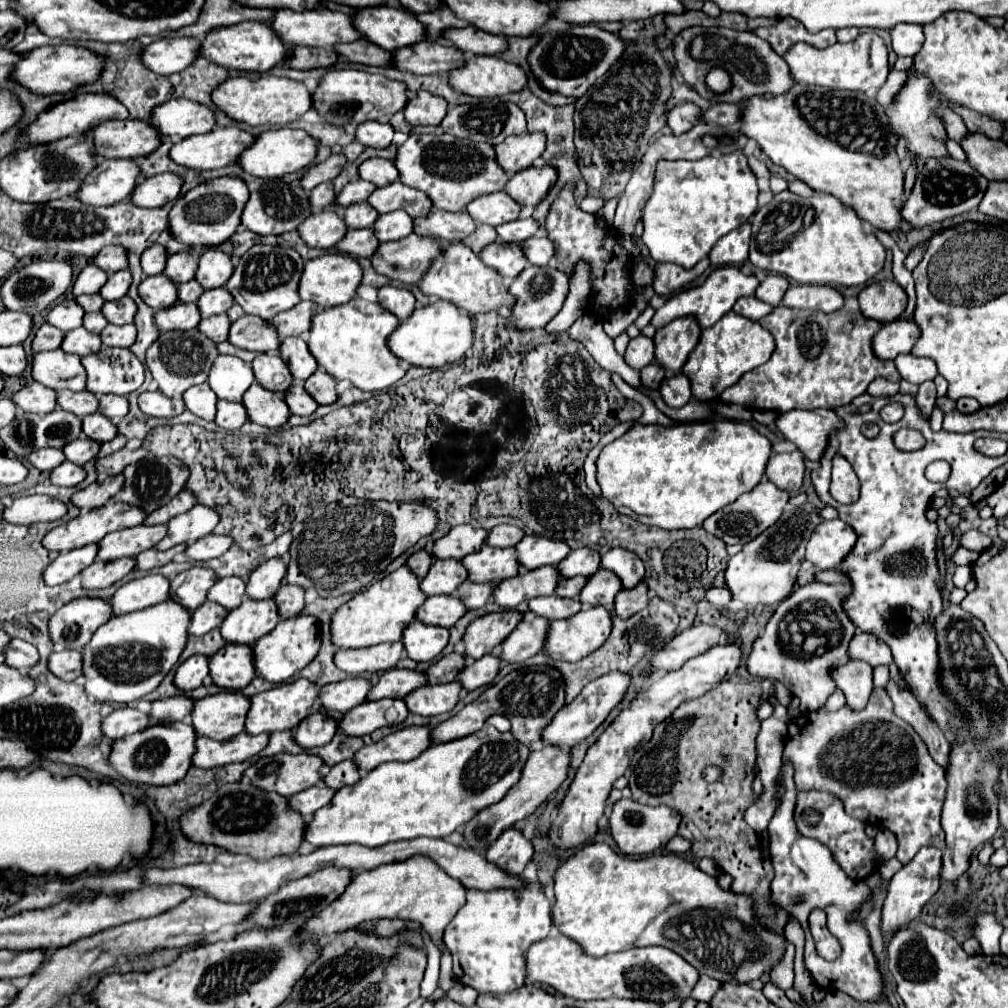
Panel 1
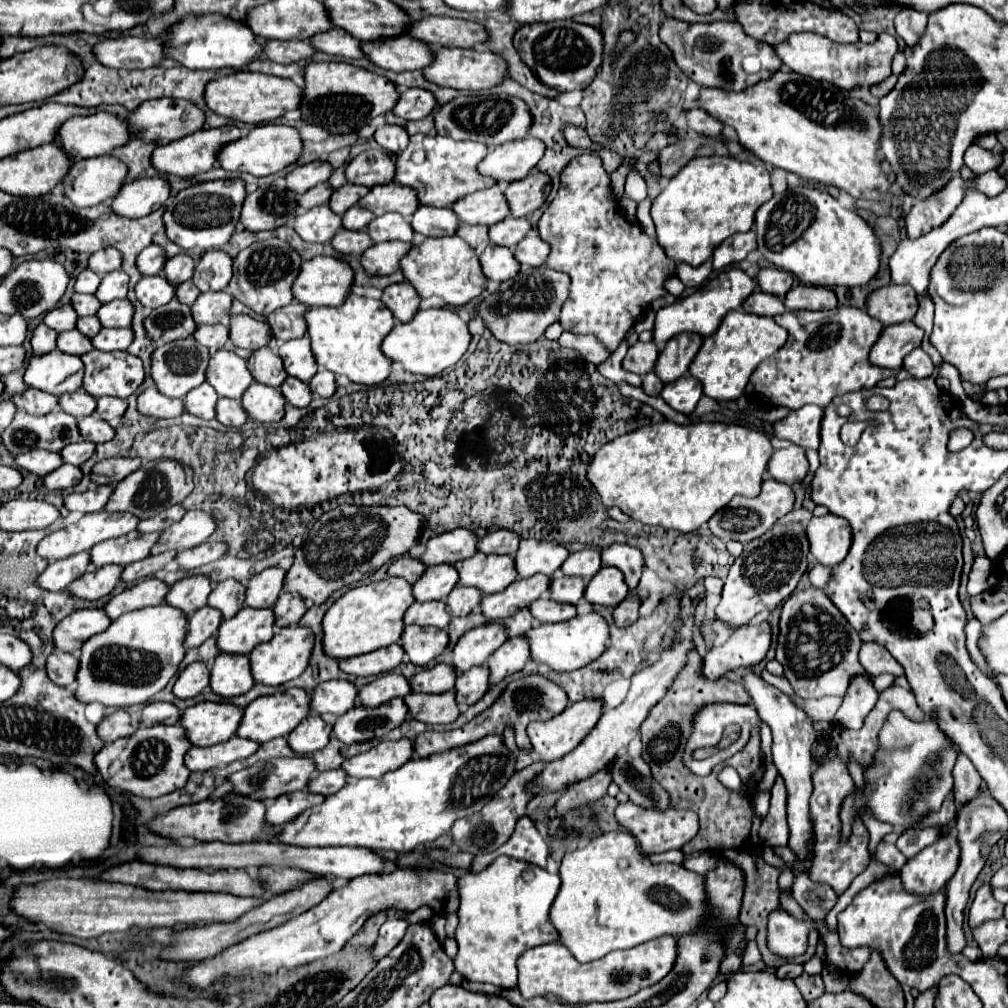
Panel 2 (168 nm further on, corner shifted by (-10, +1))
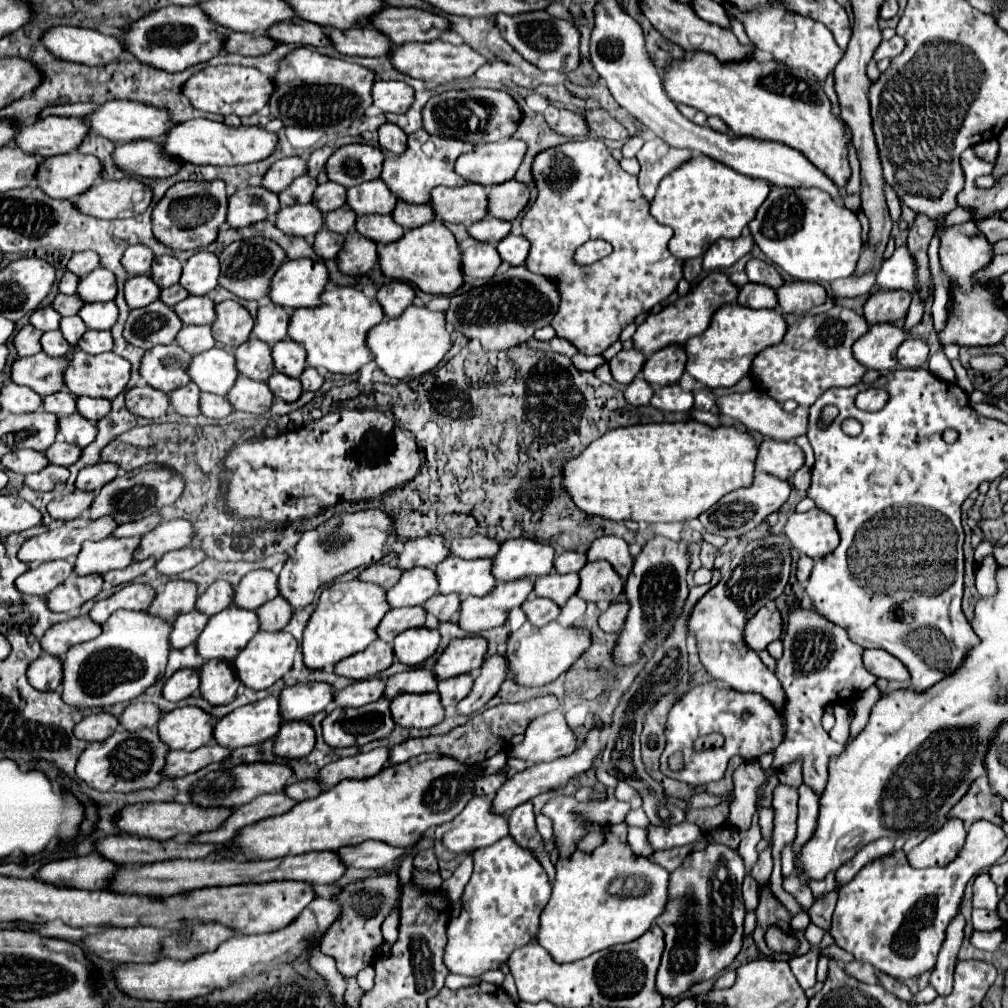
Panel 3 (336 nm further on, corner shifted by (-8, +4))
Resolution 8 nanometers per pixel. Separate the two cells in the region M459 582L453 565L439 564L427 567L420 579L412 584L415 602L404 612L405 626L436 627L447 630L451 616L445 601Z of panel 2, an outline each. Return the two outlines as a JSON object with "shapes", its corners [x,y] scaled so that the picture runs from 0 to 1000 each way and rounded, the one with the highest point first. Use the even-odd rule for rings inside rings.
{"shapes":[[[[436,560],[424,563],[417,574],[409,579],[409,591],[412,597],[442,596],[444,590],[455,577],[454,567],[449,561]]],[[[440,596],[409,597],[408,602],[401,607],[400,618],[402,621],[413,620],[417,622],[433,622],[443,625],[447,611],[443,606]]]]}

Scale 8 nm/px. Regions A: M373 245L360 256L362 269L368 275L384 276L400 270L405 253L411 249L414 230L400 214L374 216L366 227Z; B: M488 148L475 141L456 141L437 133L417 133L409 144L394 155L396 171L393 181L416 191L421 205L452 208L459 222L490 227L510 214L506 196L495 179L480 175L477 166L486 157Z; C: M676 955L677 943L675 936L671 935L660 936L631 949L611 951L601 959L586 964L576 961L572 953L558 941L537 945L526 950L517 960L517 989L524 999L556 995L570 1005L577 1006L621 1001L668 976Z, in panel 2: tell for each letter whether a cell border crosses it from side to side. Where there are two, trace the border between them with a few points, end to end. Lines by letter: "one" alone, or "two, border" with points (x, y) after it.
A: two, border (410, 243), (394, 239), (383, 240), (373, 244)
B: two, border (495, 183), (480, 190), (473, 190), (469, 194), (458, 198), (451, 207)
C: one

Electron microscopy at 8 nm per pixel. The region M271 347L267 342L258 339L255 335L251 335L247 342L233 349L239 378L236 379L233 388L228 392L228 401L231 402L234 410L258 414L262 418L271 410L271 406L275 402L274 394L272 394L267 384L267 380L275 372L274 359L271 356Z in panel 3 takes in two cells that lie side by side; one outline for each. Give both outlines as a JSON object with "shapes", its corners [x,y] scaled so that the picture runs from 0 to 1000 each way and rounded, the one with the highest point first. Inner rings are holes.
{"shapes":[[[[249,332],[245,339],[231,346],[237,372],[244,372],[254,379],[265,380],[272,371],[272,356],[269,353],[269,342]]],[[[237,372],[231,385],[226,389],[226,398],[232,407],[256,411],[262,415],[269,407],[273,394],[265,380],[254,379],[244,372]]]]}

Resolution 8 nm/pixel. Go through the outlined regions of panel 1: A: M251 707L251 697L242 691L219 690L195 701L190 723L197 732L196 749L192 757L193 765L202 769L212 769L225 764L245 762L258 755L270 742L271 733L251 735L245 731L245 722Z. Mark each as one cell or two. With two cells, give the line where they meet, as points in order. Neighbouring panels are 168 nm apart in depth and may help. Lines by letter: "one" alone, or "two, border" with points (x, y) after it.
A: two, border (245, 731), (240, 731), (224, 740), (216, 740), (200, 734), (197, 735)

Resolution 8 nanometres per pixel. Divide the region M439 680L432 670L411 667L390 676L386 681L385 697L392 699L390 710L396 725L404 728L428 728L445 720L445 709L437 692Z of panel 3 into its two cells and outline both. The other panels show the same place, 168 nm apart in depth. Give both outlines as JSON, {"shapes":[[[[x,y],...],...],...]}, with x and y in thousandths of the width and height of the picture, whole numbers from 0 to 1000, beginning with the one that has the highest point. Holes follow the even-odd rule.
{"shapes":[[[[408,662],[387,671],[383,676],[382,691],[391,693],[401,688],[424,688],[434,686],[436,675],[429,665]]],[[[434,686],[392,690],[387,704],[392,718],[405,723],[425,722],[441,714],[441,703]]]]}

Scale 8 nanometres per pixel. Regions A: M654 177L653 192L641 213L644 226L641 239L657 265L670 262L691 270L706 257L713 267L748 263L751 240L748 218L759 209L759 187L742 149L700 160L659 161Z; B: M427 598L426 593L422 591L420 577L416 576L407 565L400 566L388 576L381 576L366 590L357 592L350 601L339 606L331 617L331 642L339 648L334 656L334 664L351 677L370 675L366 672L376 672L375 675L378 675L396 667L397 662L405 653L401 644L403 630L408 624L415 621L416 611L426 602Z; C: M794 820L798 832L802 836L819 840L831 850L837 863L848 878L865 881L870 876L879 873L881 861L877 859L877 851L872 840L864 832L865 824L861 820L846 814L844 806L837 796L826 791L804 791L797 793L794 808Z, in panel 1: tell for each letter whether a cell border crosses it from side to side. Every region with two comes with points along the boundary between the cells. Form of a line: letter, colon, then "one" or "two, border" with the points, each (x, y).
A: two, border (747, 221), (726, 233), (709, 250), (707, 257)
B: two, border (400, 641), (383, 641), (372, 646), (339, 649)
C: one

